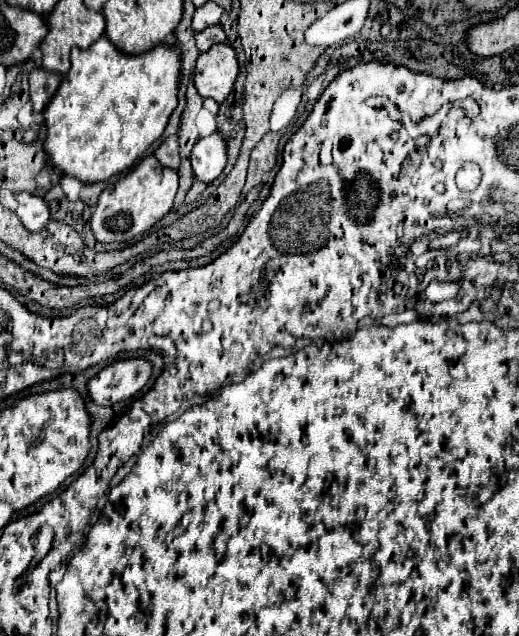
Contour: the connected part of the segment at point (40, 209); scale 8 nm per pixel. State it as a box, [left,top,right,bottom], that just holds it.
[16,193,50,231]

